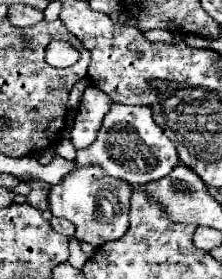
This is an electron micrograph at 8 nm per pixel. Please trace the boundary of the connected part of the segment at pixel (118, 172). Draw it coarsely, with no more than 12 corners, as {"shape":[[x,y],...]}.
{"shape":[[112,104],[98,140],[78,150],[132,186],[178,164],[144,106]]}

